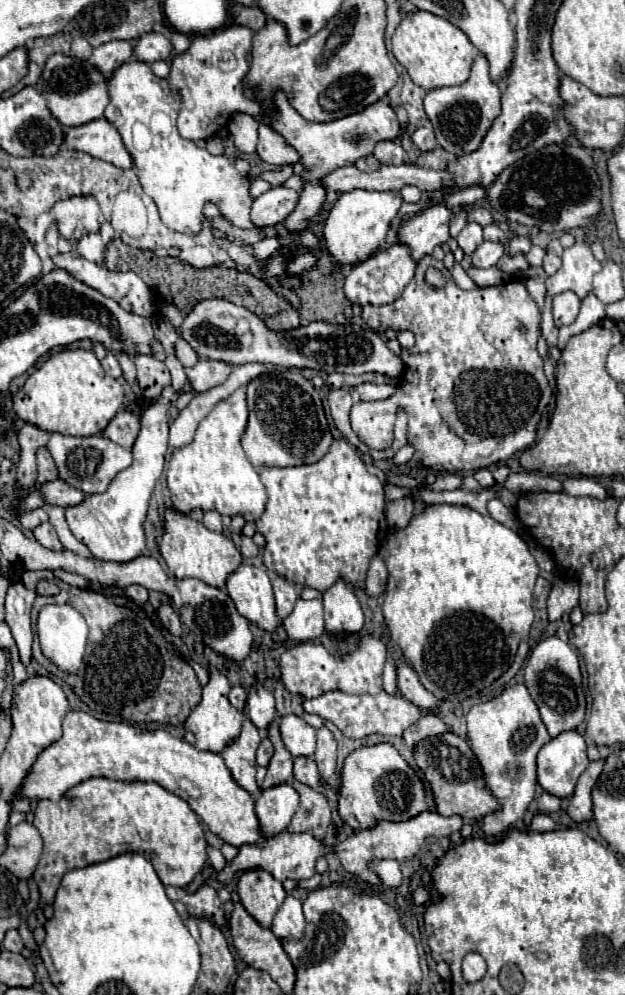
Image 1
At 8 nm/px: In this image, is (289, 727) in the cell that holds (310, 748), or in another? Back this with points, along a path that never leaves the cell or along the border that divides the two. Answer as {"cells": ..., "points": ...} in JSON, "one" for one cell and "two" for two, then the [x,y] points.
{"cells":"one","points":[[310,743]]}

